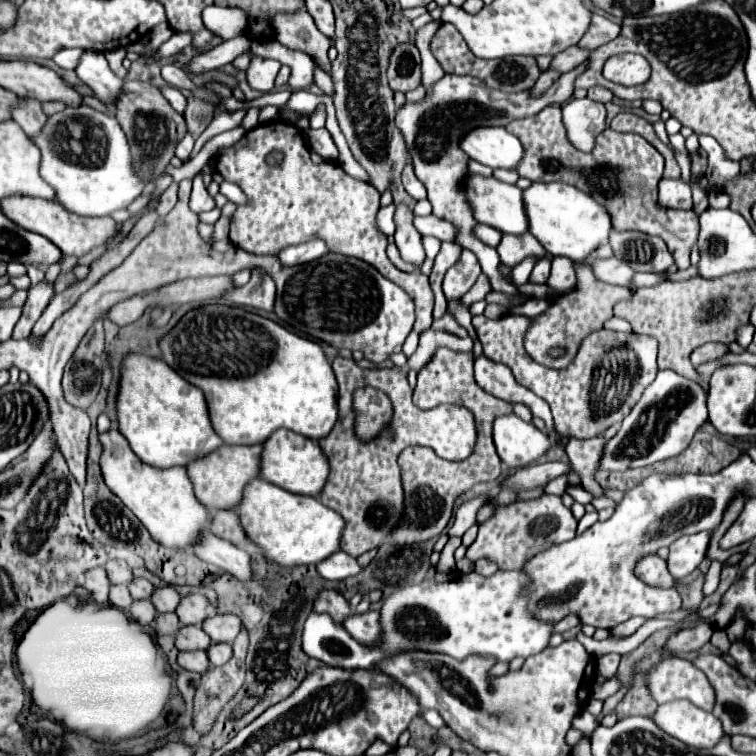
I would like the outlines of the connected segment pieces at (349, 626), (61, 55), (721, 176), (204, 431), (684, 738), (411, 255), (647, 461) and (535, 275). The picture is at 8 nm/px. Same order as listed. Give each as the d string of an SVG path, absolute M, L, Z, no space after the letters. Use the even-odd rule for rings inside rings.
M366 611L366 613L352 613L348 619L344 619L344 629L360 643L376 643L380 635L380 625L378 625L380 613L376 611Z
M64 49L64 51L58 51L52 61L62 69L74 69L78 65L78 55L80 53L82 53L80 49Z
M698 135L698 139L700 139L700 147L708 153L708 169L706 169L708 189L720 193L724 191L724 185L728 183L728 179L738 175L740 165L724 157L720 143L716 143L716 139L712 139L710 135Z
M138 353L128 355L122 363L118 425L132 451L156 469L188 465L202 455L210 455L224 443L212 429L204 393L172 371L162 359Z
M688 701L660 705L652 717L662 731L692 747L714 747L724 735L722 723L708 711Z
M396 205L396 247L404 261L414 263L416 269L424 263L424 249L420 233L412 225L412 211L406 205Z
M658 371L654 383L644 391L642 399L622 421L620 431L606 443L600 469L626 471L646 467L680 455L692 441L694 433L708 421L706 391L698 381L684 379L674 371Z
M536 257L536 265L532 269L530 281L532 283L546 283L548 281L548 275L550 275L550 259Z

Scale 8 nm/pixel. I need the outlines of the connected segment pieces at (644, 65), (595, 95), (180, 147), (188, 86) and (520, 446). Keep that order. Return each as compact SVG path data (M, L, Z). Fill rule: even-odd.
M638 53L614 55L604 63L604 77L620 85L640 85L650 77L650 63Z
M592 87L592 89L588 89L588 97L594 101L600 101L600 103L608 103L608 101L612 101L614 95L606 87Z
M186 131L184 139L176 145L176 157L178 157L180 161L188 161L188 157L190 157L192 149L194 149L194 137L192 137L192 133L190 133L190 131Z
M164 65L162 67L162 77L168 85L174 85L178 89L186 89L186 91L192 91L192 93L198 89L188 77L182 75L182 69L178 65Z
M510 413L496 417L494 445L500 459L508 467L524 467L534 463L542 453L550 449L550 439L532 423L526 423L518 415Z

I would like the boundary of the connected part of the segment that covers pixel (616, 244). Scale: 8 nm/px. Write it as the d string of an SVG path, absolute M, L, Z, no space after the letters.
M612 231L610 245L614 257L624 259L634 271L666 271L674 265L674 257L660 237L640 231Z

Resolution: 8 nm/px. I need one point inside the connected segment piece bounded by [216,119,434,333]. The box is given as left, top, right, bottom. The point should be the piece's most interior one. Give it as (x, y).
(300, 201)

